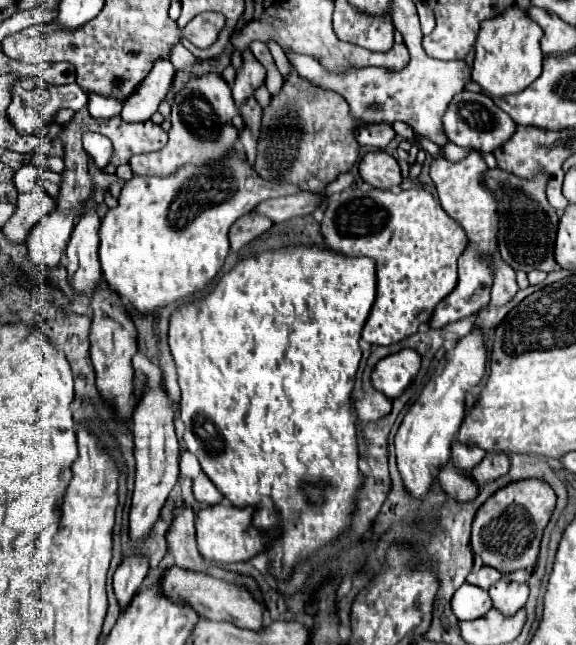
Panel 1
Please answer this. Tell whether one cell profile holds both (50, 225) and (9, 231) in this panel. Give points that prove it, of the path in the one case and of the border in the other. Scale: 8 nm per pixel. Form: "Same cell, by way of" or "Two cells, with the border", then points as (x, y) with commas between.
Two cells, with the border (27, 244), (31, 230), (48, 213), (53, 212), (57, 208)

